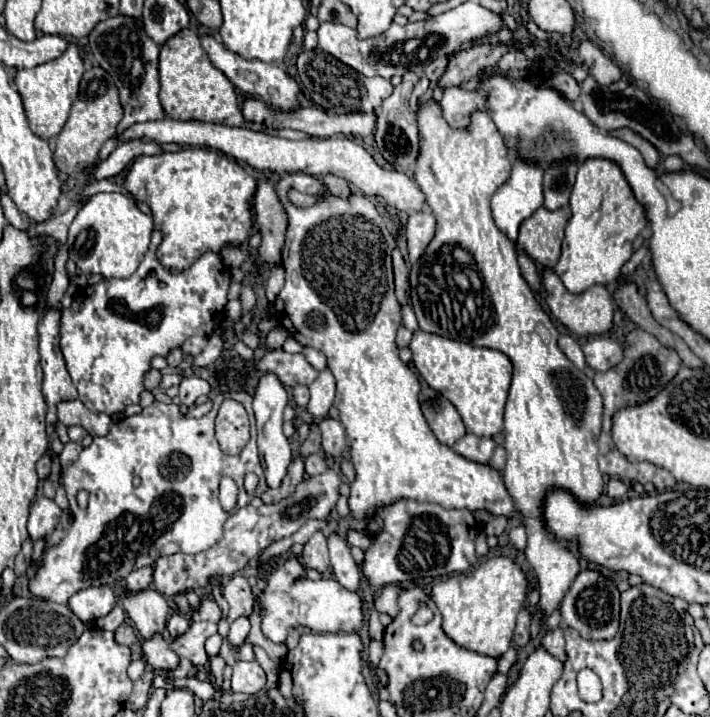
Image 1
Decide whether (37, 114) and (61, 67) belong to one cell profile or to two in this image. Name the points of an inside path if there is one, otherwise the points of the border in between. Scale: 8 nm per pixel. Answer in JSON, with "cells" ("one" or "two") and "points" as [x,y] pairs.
{"cells":"one","points":[[56,98],[54,87]]}

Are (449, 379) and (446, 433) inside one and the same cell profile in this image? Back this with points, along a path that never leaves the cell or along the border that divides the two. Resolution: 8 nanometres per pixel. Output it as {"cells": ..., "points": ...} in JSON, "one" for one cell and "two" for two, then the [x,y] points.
{"cells":"two","points":[[428,386],[436,390],[436,392],[441,392],[442,396],[445,396],[452,402],[460,413],[467,431]]}

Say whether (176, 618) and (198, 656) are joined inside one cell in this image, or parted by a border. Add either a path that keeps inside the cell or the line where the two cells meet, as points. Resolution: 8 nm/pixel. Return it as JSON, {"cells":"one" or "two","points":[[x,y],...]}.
{"cells":"two","points":[[170,639],[177,638],[178,636],[184,634],[184,632],[186,632],[186,630],[188,630],[188,628],[191,626],[191,621]]}

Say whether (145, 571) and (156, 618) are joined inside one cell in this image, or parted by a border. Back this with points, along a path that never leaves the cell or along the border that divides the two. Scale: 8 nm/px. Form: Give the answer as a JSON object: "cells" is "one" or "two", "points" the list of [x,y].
{"cells":"two","points":[[123,586],[125,586],[127,589],[130,589],[132,592],[137,592],[139,589],[152,587]]}

